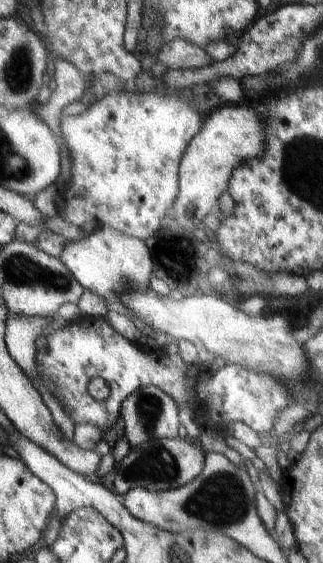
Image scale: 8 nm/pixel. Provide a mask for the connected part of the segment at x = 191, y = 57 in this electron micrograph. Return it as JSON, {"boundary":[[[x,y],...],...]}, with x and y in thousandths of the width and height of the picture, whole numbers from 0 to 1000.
{"boundary":[[[573,69],[511,73],[486,96],[483,110],[498,110],[523,123],[619,123],[666,110],[628,83],[579,75]]]}

